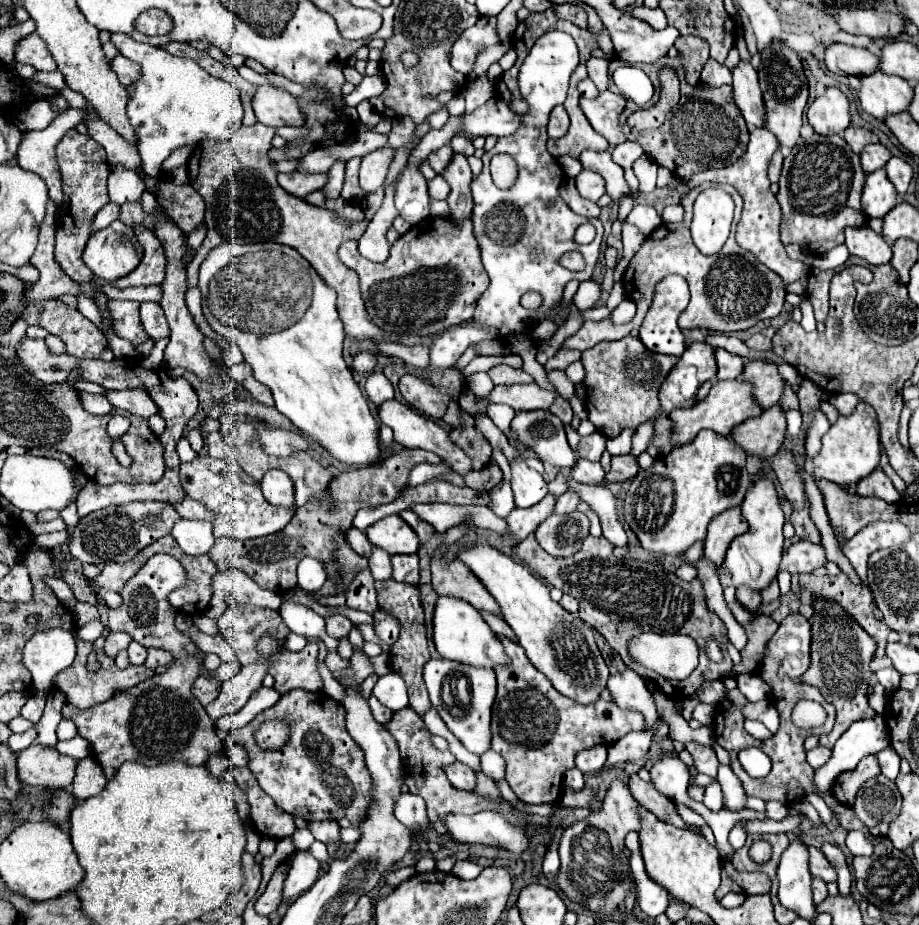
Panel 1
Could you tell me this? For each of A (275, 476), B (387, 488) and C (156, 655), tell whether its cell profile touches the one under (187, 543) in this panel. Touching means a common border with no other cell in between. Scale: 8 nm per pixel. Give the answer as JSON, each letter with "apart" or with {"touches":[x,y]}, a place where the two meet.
{"A":"apart","B":{"touches":[212,545]},"C":"apart"}

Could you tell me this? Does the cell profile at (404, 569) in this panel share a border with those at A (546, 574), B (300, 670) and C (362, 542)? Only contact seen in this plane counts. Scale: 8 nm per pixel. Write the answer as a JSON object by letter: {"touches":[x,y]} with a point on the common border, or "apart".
{"A":"apart","B":"apart","C":"apart"}

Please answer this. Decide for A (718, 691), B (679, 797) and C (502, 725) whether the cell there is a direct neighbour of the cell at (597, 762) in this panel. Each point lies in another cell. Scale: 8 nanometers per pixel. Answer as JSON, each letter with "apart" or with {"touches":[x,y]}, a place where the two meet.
{"A":"apart","B":"apart","C":{"touches":[586,749]}}

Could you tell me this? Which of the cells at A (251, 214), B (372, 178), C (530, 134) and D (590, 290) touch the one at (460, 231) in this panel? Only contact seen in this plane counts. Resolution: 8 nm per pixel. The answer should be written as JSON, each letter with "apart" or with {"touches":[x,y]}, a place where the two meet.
{"A":{"touches":[358,284]},"B":"apart","C":{"touches":[483,267]},"D":"apart"}

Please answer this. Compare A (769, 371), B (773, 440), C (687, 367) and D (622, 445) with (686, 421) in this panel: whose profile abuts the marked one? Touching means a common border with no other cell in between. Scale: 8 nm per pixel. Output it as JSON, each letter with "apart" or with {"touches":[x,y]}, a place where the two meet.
{"A":{"touches":[751,393]},"B":{"touches":[744,421]},"C":{"touches":[683,407]},"D":"apart"}

